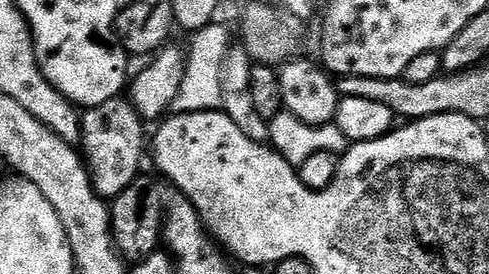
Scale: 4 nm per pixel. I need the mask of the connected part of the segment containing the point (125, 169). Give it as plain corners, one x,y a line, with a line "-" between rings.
119,97
104,101
104,105
87,107
81,112
82,142
81,154
89,168
91,185
97,196
113,201
128,185
139,178
142,167
142,127
144,121
138,110
130,106
129,98

